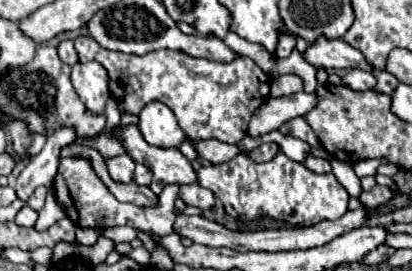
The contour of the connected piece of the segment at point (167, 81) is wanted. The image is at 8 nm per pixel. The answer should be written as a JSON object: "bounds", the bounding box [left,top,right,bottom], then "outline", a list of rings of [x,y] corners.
{"bounds":[75,35,271,143],"outline":[[[81,35],[75,41],[79,63],[97,61],[109,77],[111,97],[117,101],[121,115],[139,115],[151,101],[165,103],[177,117],[179,127],[191,143],[217,139],[221,143],[239,143],[247,135],[247,125],[253,113],[269,95],[271,77],[261,71],[251,59],[239,57],[231,63],[195,59],[183,51],[159,49],[155,53],[135,57],[101,47],[93,37]]]}

